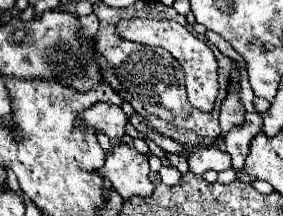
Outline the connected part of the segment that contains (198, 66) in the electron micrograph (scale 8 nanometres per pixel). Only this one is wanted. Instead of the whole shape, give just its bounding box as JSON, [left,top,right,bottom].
[117,18,219,112]

